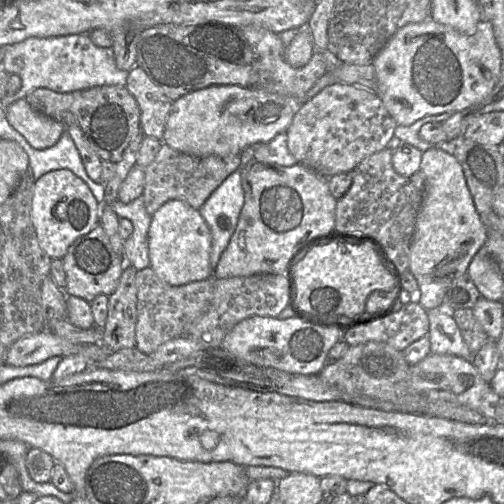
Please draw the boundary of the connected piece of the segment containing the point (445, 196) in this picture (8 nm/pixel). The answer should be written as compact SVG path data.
M435 147L429 148L422 153L420 172L425 180L424 199L410 246L409 270L418 284L414 301L419 302L425 310L431 310L443 305L453 282L467 272L473 257L486 243L487 228L476 210L463 169L454 155Z

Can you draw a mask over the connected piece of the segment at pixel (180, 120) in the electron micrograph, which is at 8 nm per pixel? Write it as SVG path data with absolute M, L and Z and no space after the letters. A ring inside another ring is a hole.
M209 86L172 102L162 143L196 157L240 154L248 146L269 142L277 134L286 131L302 105L297 98L256 87Z

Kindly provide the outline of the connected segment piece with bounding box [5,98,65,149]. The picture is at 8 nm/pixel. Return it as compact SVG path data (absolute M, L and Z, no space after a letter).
M19 99L5 109L10 125L36 149L53 146L65 130L57 120L31 108L26 99Z

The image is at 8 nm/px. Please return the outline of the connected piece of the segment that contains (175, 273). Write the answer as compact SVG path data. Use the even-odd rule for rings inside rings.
M169 200L152 215L148 230L149 267L162 281L180 286L212 277L210 251L211 232L199 210L181 200Z

